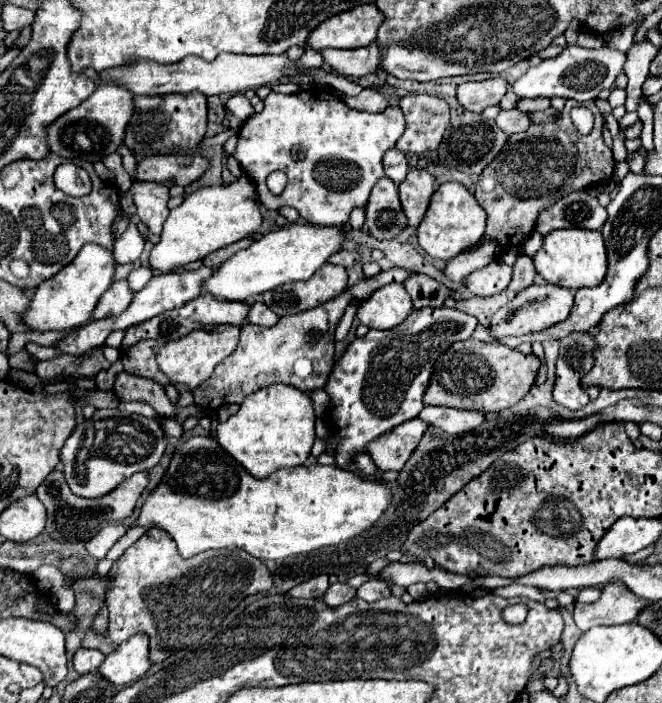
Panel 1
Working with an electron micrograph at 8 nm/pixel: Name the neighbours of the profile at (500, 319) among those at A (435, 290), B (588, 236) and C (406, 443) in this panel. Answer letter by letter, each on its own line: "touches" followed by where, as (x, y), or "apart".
A: apart
B: touches (559, 285)
C: apart

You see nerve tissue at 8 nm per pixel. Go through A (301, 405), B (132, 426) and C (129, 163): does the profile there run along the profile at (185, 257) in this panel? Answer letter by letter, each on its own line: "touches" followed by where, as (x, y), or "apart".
A: apart
B: apart
C: apart

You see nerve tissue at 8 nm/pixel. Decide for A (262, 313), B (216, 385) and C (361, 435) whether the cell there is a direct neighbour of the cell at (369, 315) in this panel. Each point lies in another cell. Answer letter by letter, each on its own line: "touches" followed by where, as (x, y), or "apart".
A: apart
B: touches (377, 289)
C: touches (392, 327)

